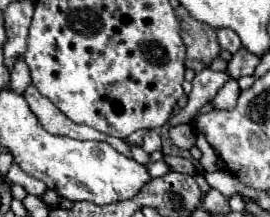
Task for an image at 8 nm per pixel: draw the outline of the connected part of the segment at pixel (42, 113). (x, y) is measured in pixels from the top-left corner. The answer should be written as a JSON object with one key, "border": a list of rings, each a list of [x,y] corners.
{"border":[[[28,86],[28,90],[24,92],[24,98],[30,104],[30,110],[40,120],[40,124],[50,134],[60,134],[60,136],[68,136],[68,138],[76,138],[76,140],[100,140],[100,142],[108,142],[112,148],[116,148],[126,158],[134,158],[126,140],[112,138],[112,136],[102,134],[102,132],[98,132],[98,130],[94,130],[90,126],[84,126],[84,124],[74,124],[48,98],[44,98],[34,86]]]}

